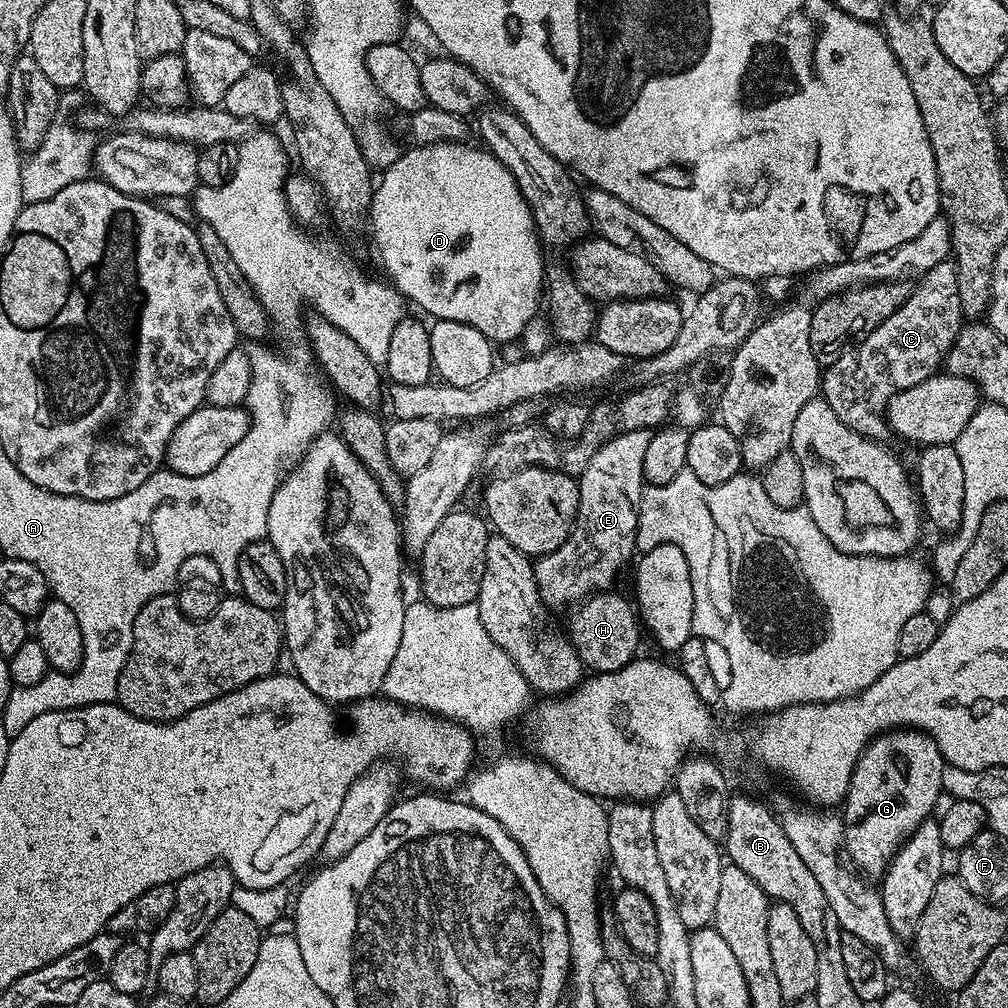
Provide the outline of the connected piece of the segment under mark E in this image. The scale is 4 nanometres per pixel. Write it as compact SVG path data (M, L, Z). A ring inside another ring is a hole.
M645 427L621 431L600 445L594 458L590 458L586 470L578 477L580 501L572 533L558 550L539 557L534 564L536 585L545 605L575 605L581 598L611 589L628 559L630 564L632 552L637 551L638 508L634 498L642 491L646 446L650 446L652 437L653 433Z

